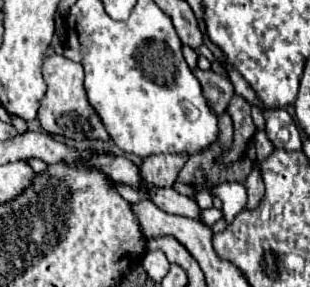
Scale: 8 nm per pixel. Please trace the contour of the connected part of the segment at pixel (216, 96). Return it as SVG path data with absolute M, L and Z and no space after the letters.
M194 69L194 75L198 77L206 99L210 101L210 107L216 109L216 113L226 113L228 103L234 95L234 87L228 79L228 75L218 75L214 71L202 71L202 69Z

